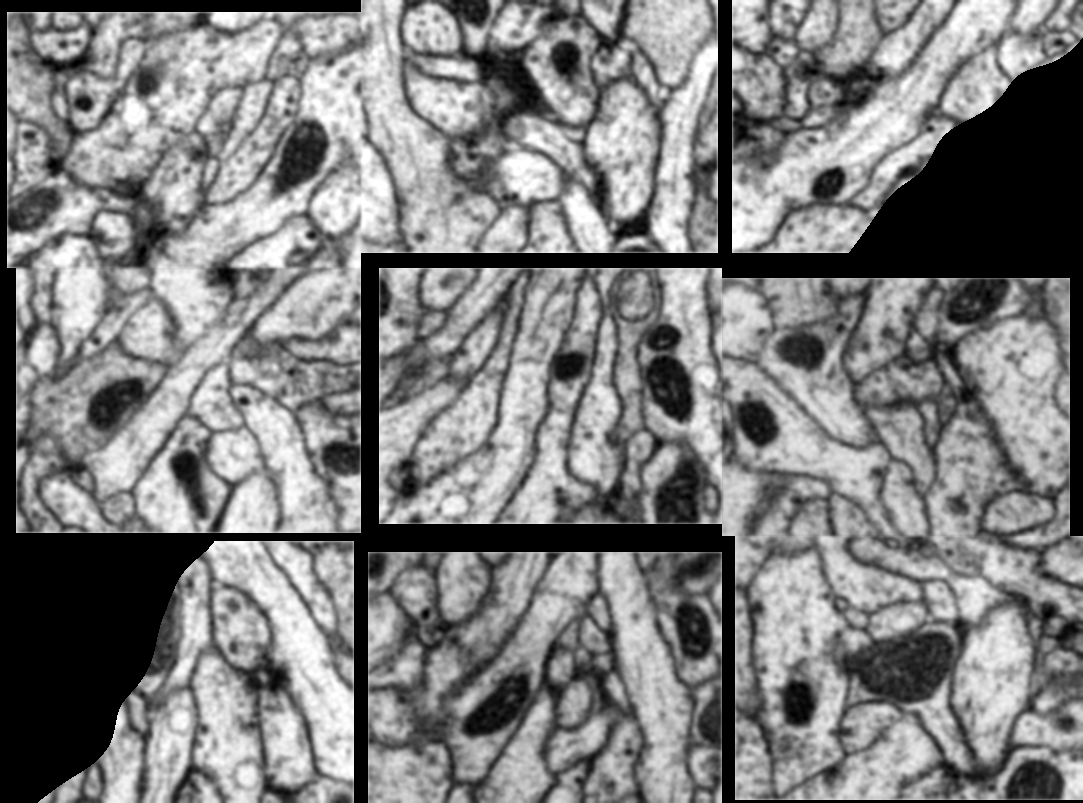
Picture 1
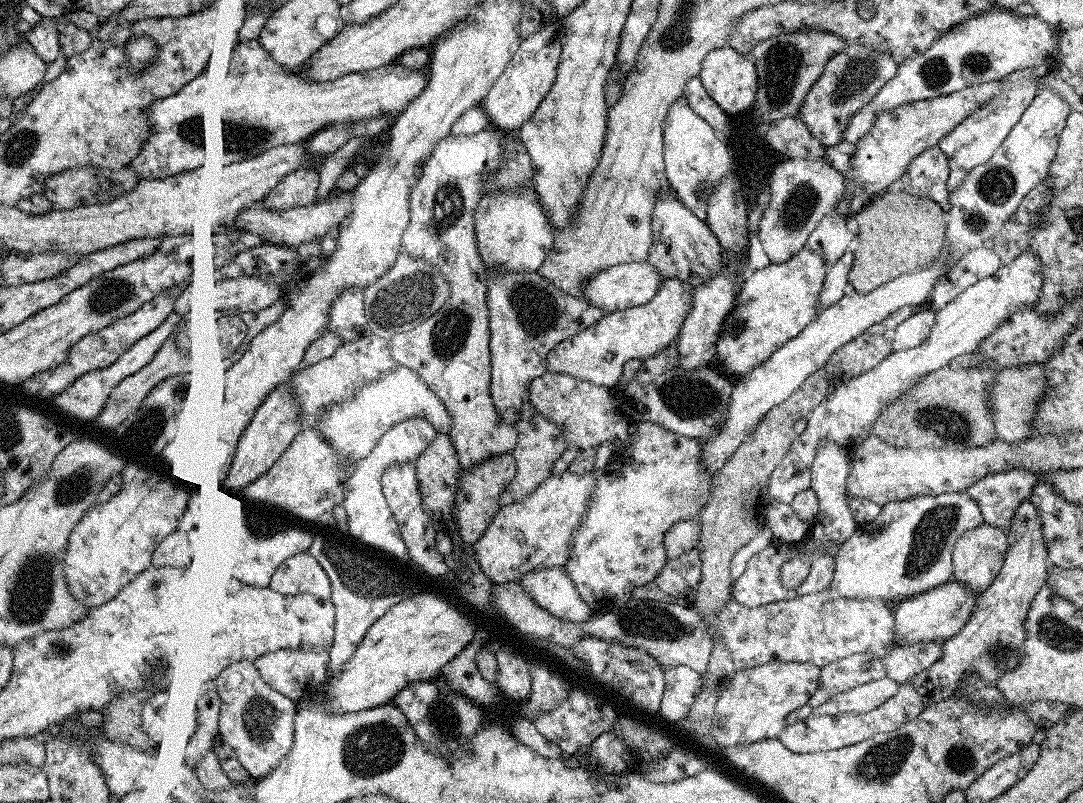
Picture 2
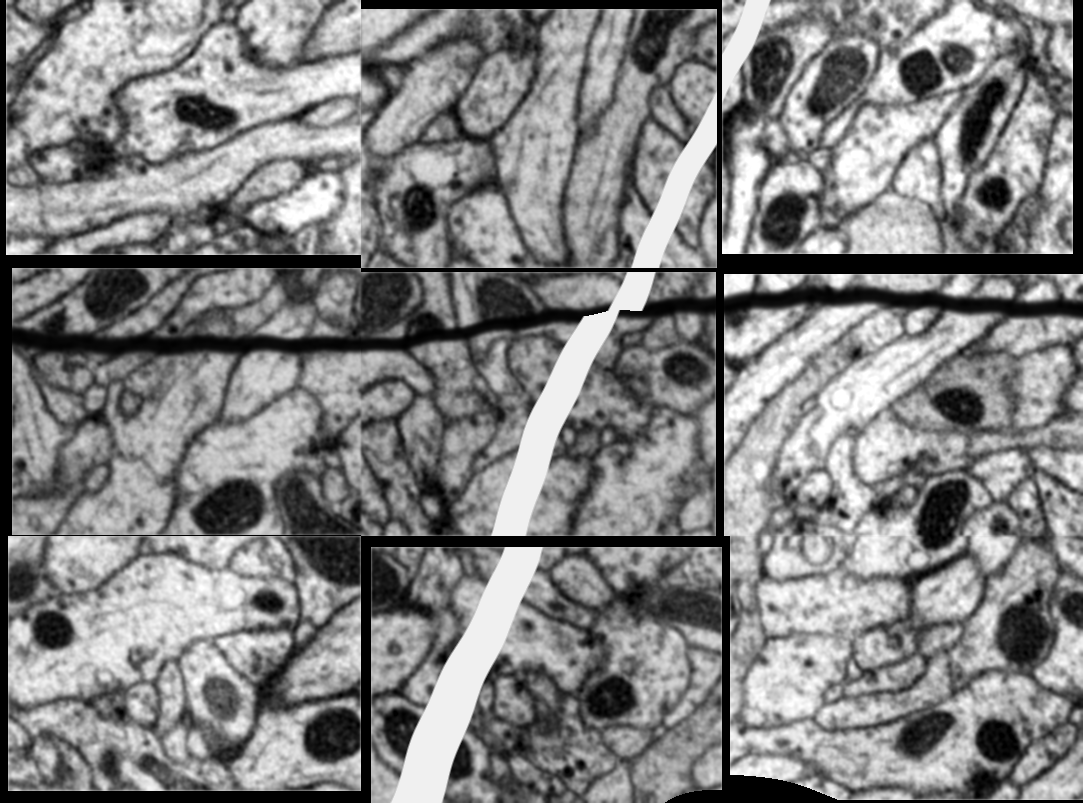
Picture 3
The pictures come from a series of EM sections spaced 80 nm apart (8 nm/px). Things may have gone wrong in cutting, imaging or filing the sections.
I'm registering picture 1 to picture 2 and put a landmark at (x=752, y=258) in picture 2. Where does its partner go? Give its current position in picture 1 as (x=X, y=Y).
(x=571, y=139)

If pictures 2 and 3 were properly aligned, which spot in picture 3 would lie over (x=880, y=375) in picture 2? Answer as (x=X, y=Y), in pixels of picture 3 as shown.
(x=890, y=358)

